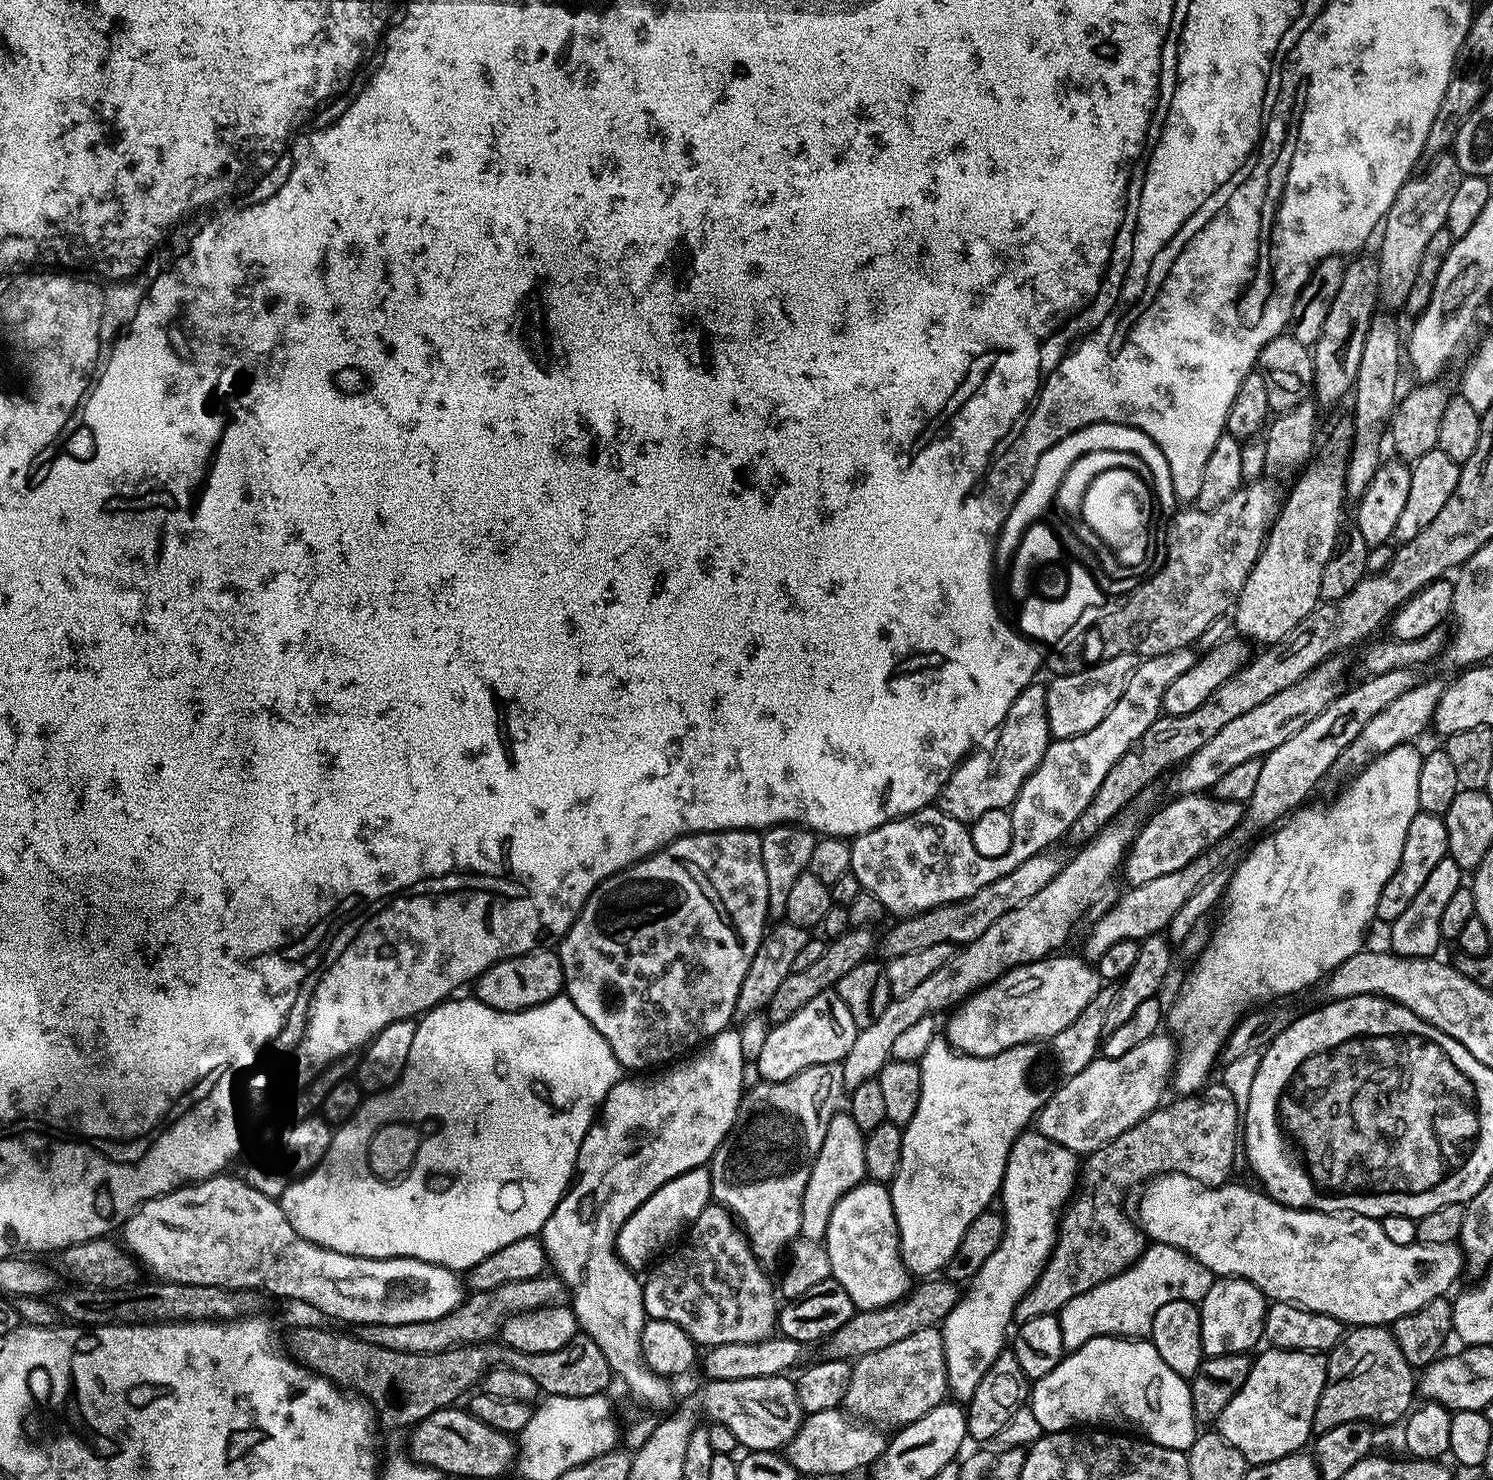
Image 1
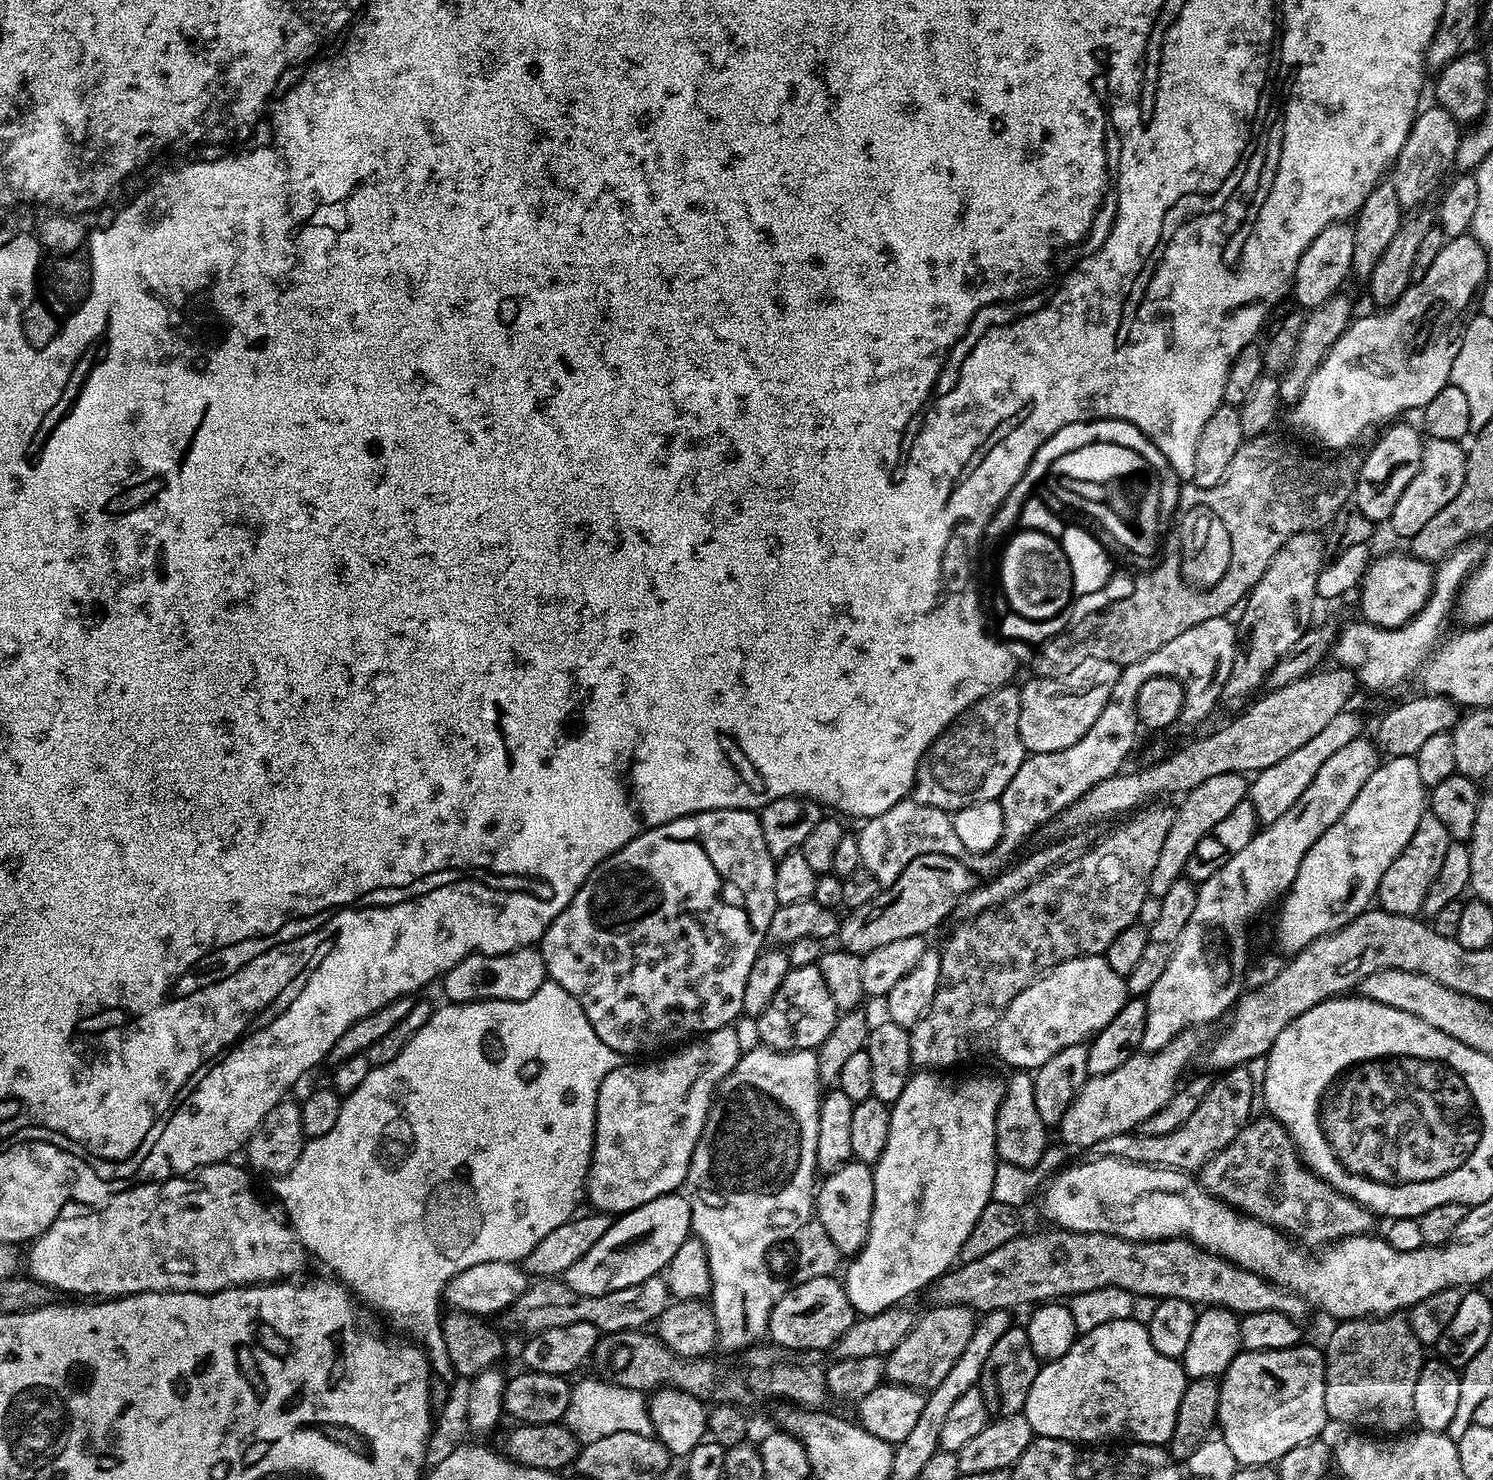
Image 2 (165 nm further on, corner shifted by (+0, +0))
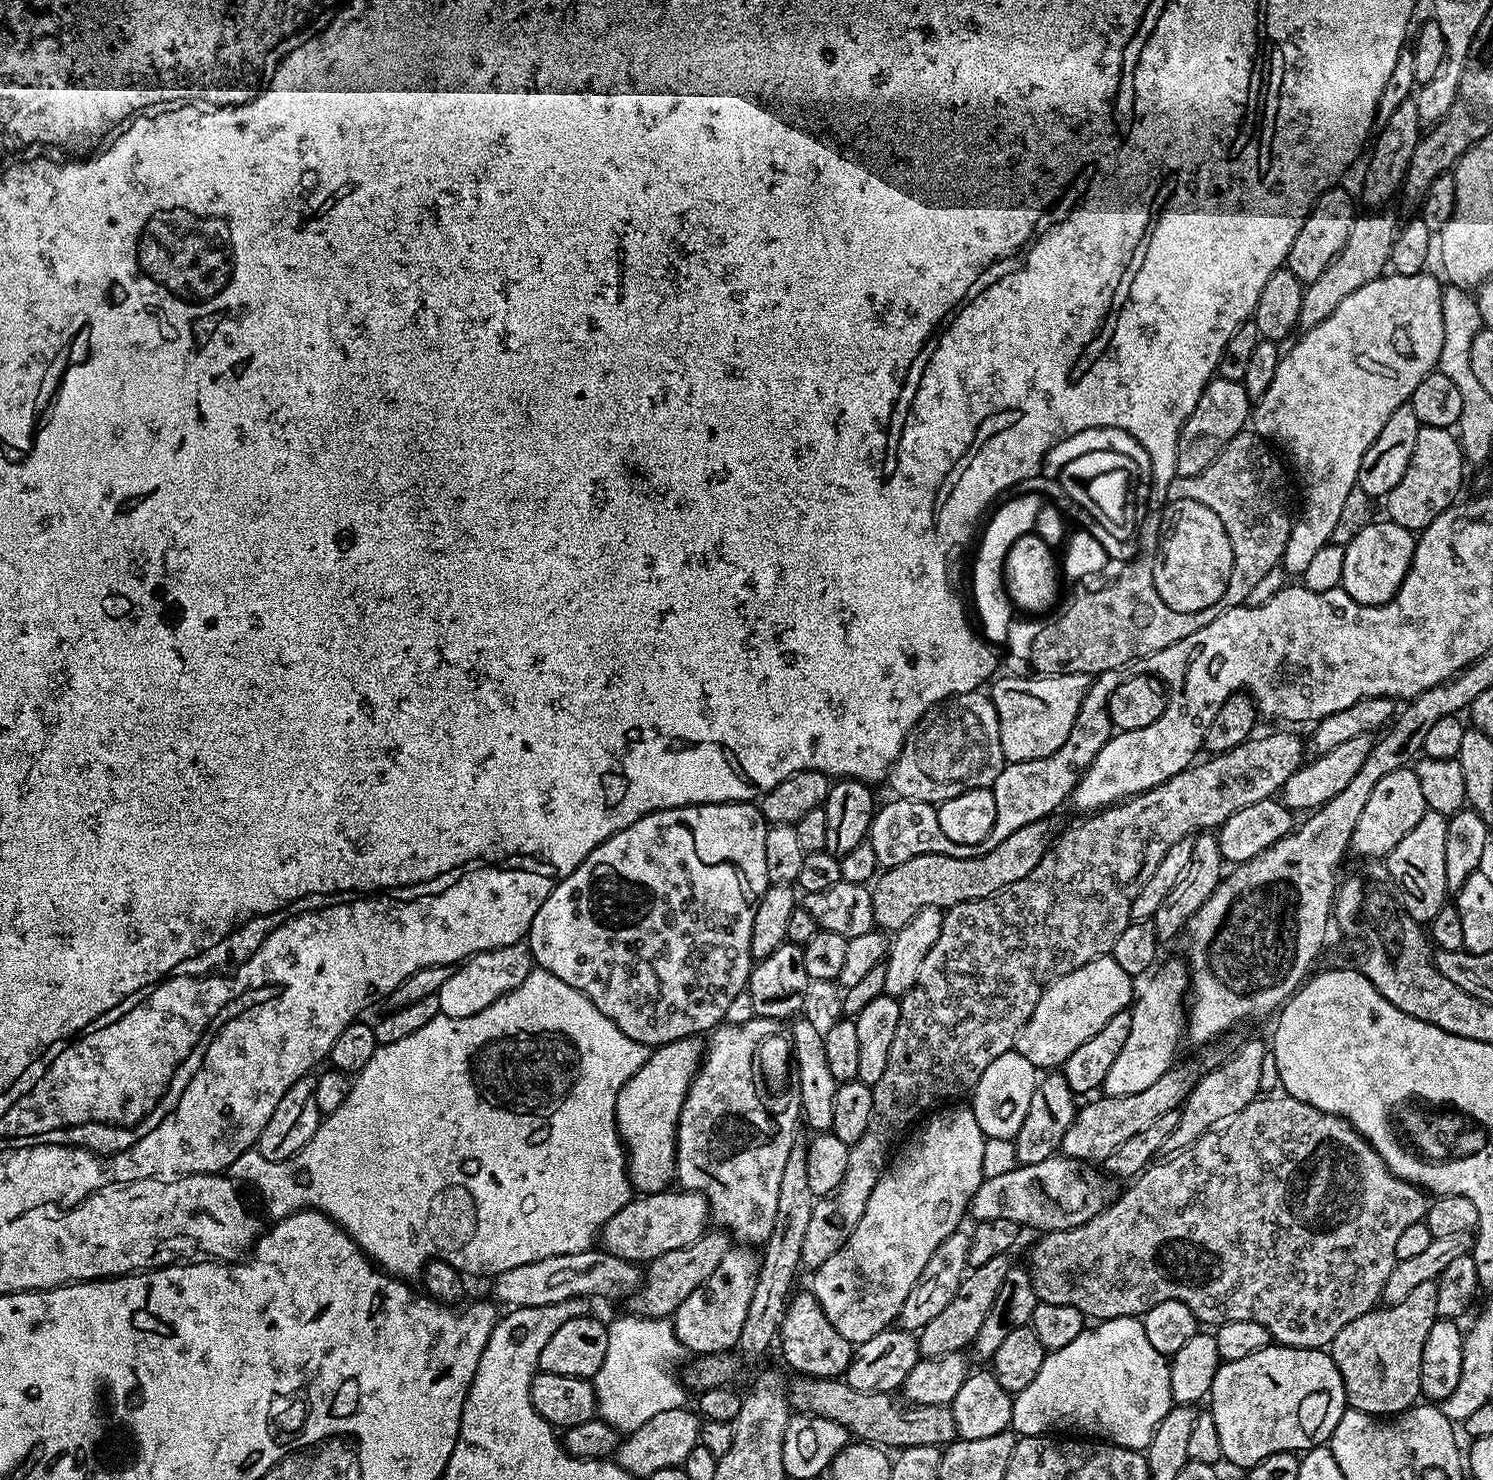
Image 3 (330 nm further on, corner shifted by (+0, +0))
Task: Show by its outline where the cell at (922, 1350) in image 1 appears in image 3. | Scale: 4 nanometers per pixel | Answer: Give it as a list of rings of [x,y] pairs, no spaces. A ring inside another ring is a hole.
[[[1007,1255],[990,1258],[990,1262],[982,1262],[982,1266],[972,1268],[965,1275],[954,1298],[950,1298],[946,1310],[942,1310],[942,1314],[937,1314],[931,1322],[926,1322],[924,1328],[919,1329],[918,1352],[921,1357],[964,1352],[967,1344],[969,1347],[975,1341],[978,1329],[982,1327],[986,1314],[990,1314],[990,1306],[994,1306],[994,1298],[1002,1286],[1002,1281],[1006,1279],[1006,1270],[1010,1266],[1008,1259]]]

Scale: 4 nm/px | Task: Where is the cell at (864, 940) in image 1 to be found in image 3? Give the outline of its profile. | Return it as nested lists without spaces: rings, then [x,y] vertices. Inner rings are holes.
[[[1044,820],[1022,826],[1014,834],[1003,839],[988,854],[974,858],[954,858],[946,854],[918,854],[902,865],[885,869],[871,885],[874,902],[874,918],[884,930],[900,929],[916,914],[927,907],[943,910],[958,906],[962,902],[990,898],[1006,886],[1026,878],[1034,866],[1048,853],[1050,836]]]

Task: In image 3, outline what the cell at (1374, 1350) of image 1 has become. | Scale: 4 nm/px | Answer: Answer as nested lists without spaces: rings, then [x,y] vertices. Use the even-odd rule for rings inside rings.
[[[1436,1280],[1422,1282],[1402,1302],[1377,1306],[1338,1330],[1330,1355],[1340,1371],[1349,1409],[1391,1418],[1408,1411],[1421,1399],[1422,1346],[1426,1346],[1426,1334],[1430,1334],[1430,1326],[1437,1319],[1437,1296]]]

